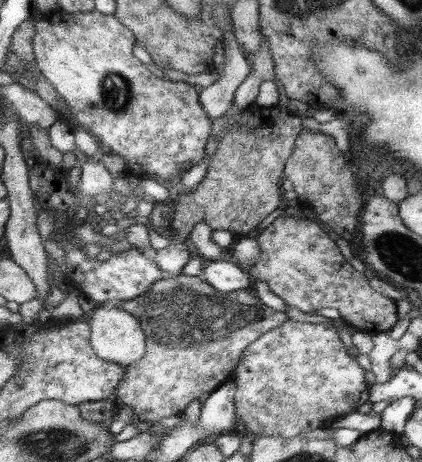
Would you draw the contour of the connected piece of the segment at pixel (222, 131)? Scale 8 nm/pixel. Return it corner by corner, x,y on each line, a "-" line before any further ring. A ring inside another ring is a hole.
255,103
247,108
231,104
226,114
213,120
211,136
217,139
217,148
199,185
193,190
181,192
174,201
173,242
166,248
156,250
153,258
157,266
169,274
181,273
191,259
192,247
188,239
199,221
212,230
225,229
247,234
256,231
265,217
285,205
282,189
284,167
302,129
301,115
283,103
268,108

